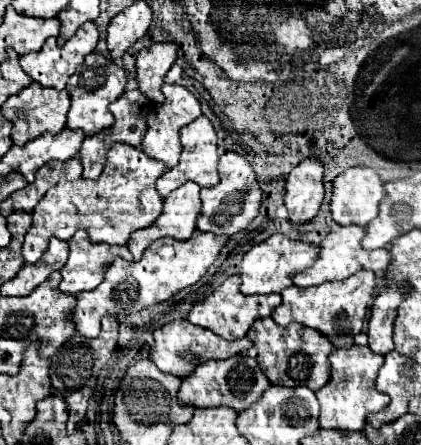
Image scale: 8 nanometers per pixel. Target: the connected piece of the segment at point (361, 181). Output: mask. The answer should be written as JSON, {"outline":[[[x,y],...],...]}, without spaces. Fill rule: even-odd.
{"outline":[[[366,165],[350,167],[334,179],[332,219],[340,225],[368,225],[378,215],[382,199],[384,183],[376,169]]]}

